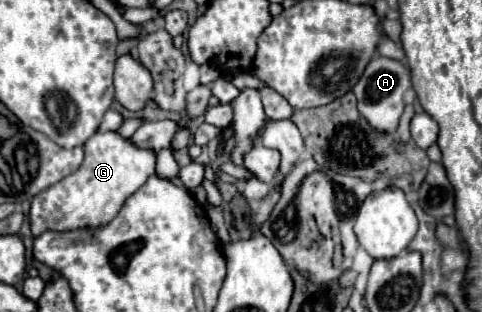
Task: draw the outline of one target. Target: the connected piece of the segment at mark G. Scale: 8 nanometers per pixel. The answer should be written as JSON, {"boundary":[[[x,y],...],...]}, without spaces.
{"boundary":[[[95,133],[85,143],[85,159],[81,167],[55,183],[53,187],[41,191],[33,197],[29,219],[33,237],[43,235],[43,231],[73,231],[83,227],[105,227],[121,211],[123,203],[155,173],[155,153],[137,149],[129,139],[117,133]]]}

